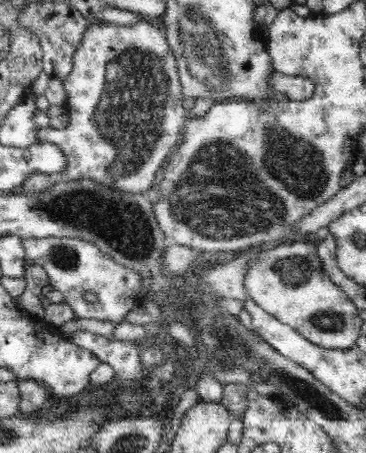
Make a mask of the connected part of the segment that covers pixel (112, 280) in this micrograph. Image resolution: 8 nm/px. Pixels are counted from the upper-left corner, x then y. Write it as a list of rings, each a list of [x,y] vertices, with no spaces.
[[[29,238],[22,241],[25,248],[27,259],[33,260],[35,266],[45,268],[50,285],[55,289],[59,289],[65,295],[65,301],[71,309],[75,312],[75,318],[87,318],[91,320],[111,320],[112,322],[119,323],[125,322],[127,312],[143,302],[143,296],[138,296],[137,291],[140,293],[141,284],[143,279],[139,277],[139,273],[125,269],[111,259],[107,254],[92,242],[85,241],[77,238]]]

